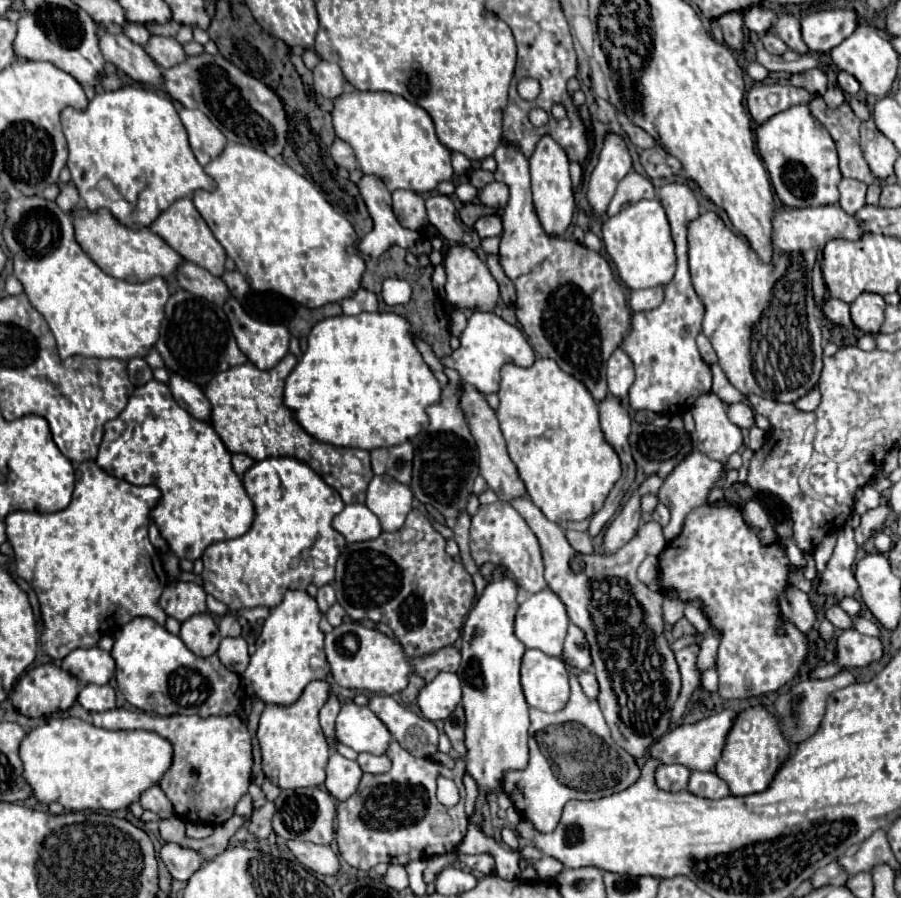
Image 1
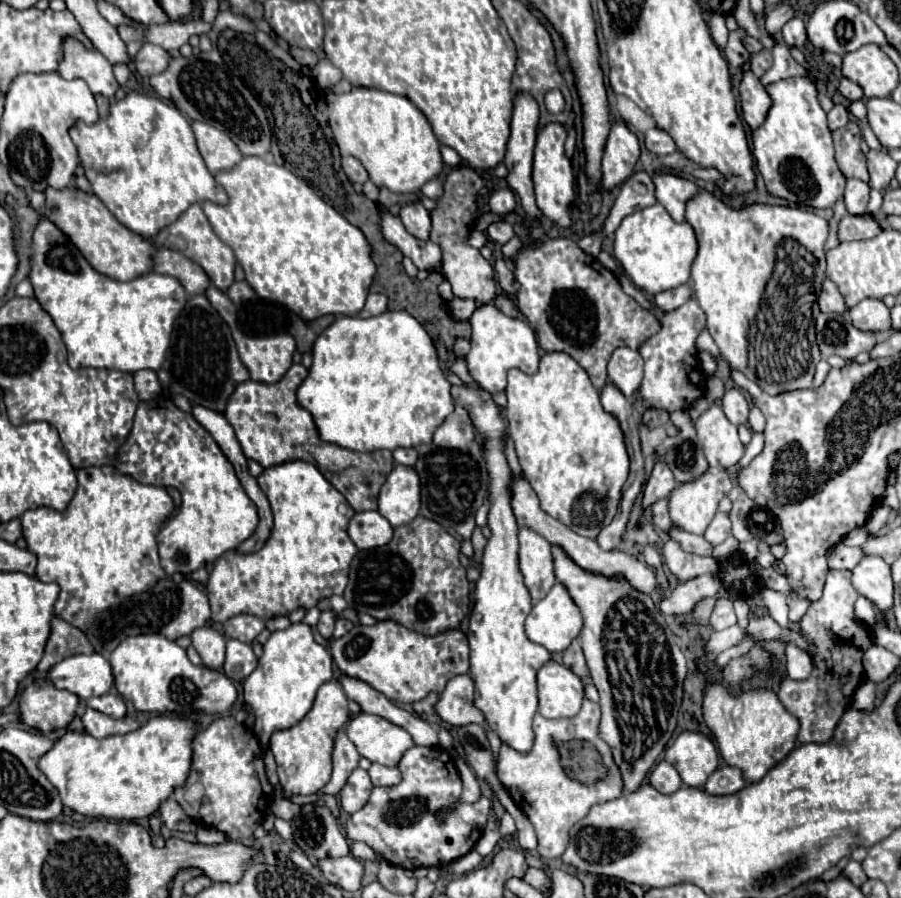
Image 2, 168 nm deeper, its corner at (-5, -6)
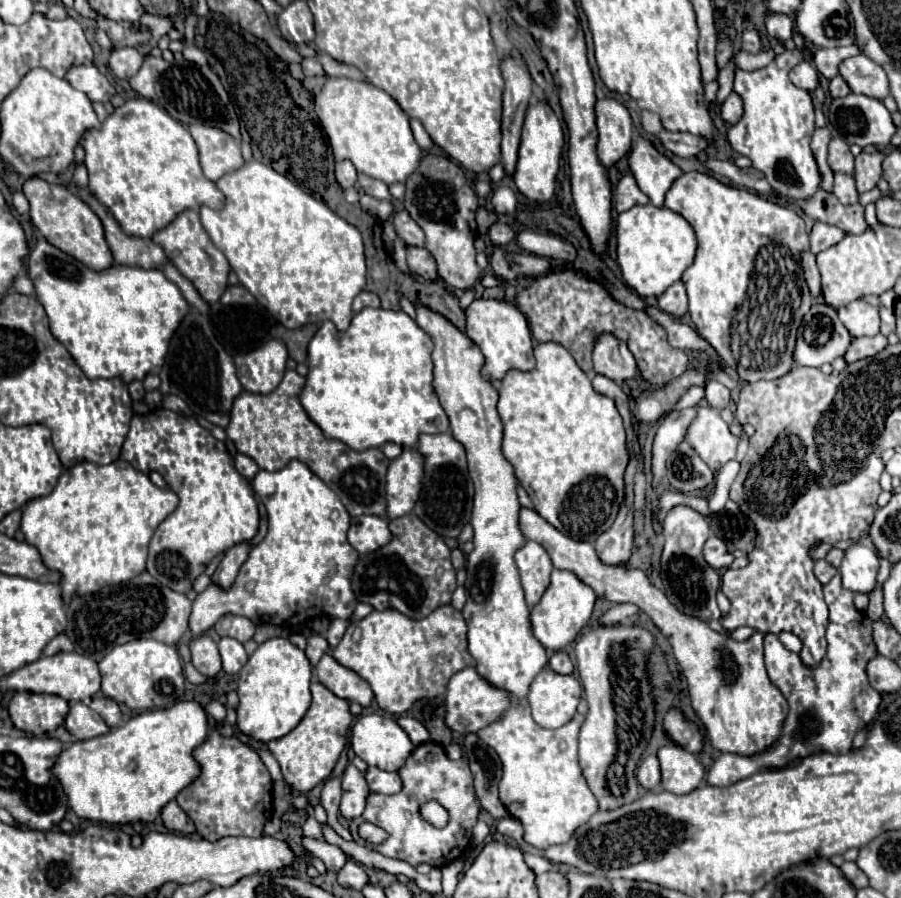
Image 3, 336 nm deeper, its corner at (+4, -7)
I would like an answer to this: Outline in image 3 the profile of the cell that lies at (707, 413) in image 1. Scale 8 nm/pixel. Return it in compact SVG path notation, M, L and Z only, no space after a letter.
M711 406L697 408L697 418L689 426L685 440L713 472L735 458L739 442L739 438L731 434L729 424Z

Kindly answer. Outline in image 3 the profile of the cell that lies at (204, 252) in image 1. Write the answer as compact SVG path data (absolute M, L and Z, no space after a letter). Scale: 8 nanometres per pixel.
M195 210L181 212L169 226L165 226L163 230L153 234L153 242L163 248L165 256L169 258L169 262L197 288L199 296L207 304L215 304L221 298L221 294L227 288L229 262L227 262L225 254L219 248L215 248L213 242L209 240L207 232L201 226L199 214Z

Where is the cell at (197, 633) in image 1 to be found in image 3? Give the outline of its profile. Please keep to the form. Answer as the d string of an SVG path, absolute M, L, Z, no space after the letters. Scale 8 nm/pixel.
M197 636L189 644L191 662L203 676L215 676L221 670L221 656L217 644L209 636Z

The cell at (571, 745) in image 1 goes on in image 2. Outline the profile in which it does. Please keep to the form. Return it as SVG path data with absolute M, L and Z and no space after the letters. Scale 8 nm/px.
M584 699L580 713L574 715L572 719L546 719L542 715L536 715L534 717L536 739L528 755L522 755L506 745L502 745L500 749L498 779L506 787L506 791L518 805L518 809L522 809L522 813L534 825L538 835L538 853L544 859L556 859L564 853L568 845L570 827L582 817L586 817L592 805L606 803L624 795L624 781L622 781L620 769L614 763L610 745L598 735L598 725L600 725L600 705Z

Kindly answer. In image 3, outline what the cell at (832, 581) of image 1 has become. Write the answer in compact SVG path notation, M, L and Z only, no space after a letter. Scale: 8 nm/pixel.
M835 574L831 582L823 586L823 594L829 606L829 650L817 668L807 668L799 654L789 652L779 642L777 634L765 634L767 674L789 702L789 712L783 722L781 736L773 746L751 756L721 754L707 776L711 786L731 786L733 782L749 778L763 768L785 768L821 752L847 754L851 750L853 736L875 720L881 694L871 688L865 672L867 662L879 654L873 642L873 626L871 622L863 622L865 614L855 608L855 594L841 586L839 574Z

